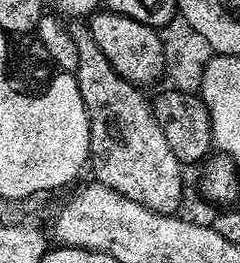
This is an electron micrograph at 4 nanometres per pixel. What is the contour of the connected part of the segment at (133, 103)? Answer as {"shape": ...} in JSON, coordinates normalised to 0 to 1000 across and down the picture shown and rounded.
{"shape":[[[288,80],[279,106],[325,179],[325,243],[308,278],[375,456],[375,646],[400,658],[396,688],[525,745],[525,760],[558,760],[625,791],[650,814],[733,814],[767,753],[767,662],[750,650],[763,646],[758,620],[725,578],[708,578],[708,548],[692,548],[692,517],[675,517],[675,487],[658,487],[629,384],[613,369],[600,376],[604,346],[588,331],[550,323],[504,281],[475,274],[458,228],[425,213],[425,183],[392,167],[363,80]]]}

